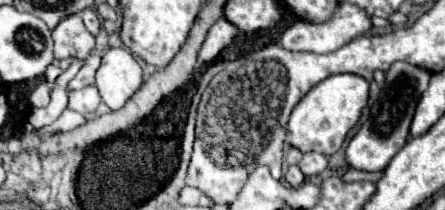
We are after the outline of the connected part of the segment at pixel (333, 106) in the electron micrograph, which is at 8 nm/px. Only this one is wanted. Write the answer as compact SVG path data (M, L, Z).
M352 73L332 75L326 81L320 81L316 87L312 87L292 109L286 127L286 143L300 149L302 153L316 151L322 155L334 155L342 147L348 131L358 123L362 107L366 107L366 103L368 103L366 79Z

